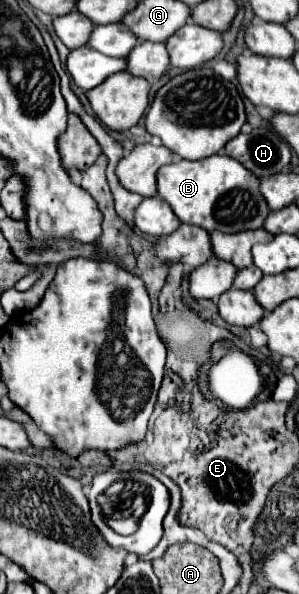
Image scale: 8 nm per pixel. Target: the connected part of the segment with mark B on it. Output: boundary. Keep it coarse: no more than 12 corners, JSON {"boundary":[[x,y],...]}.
{"boundary":[[217,153],[157,173],[181,223],[261,229],[259,177]]}

